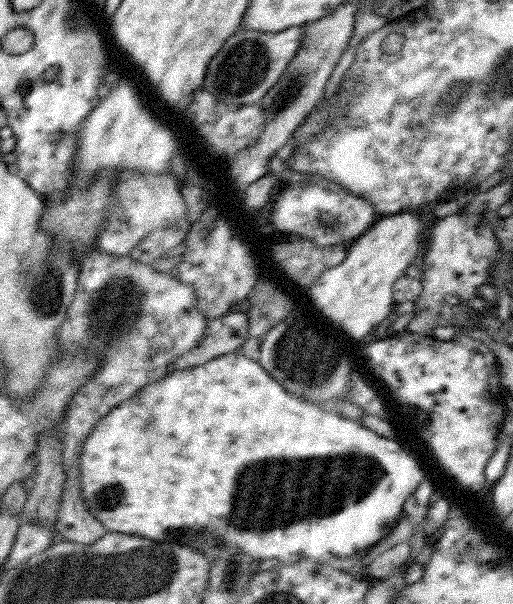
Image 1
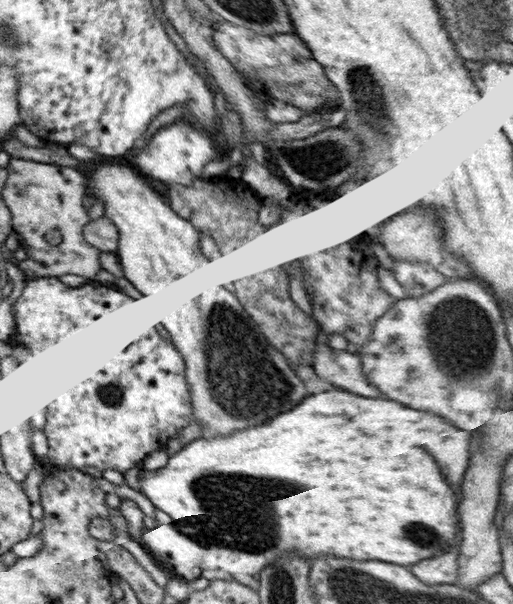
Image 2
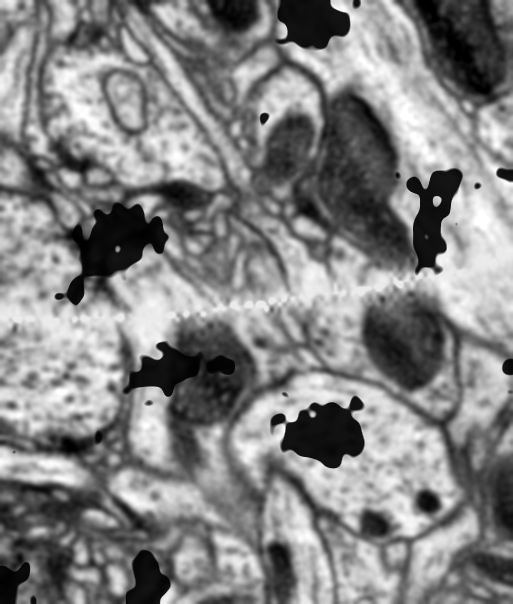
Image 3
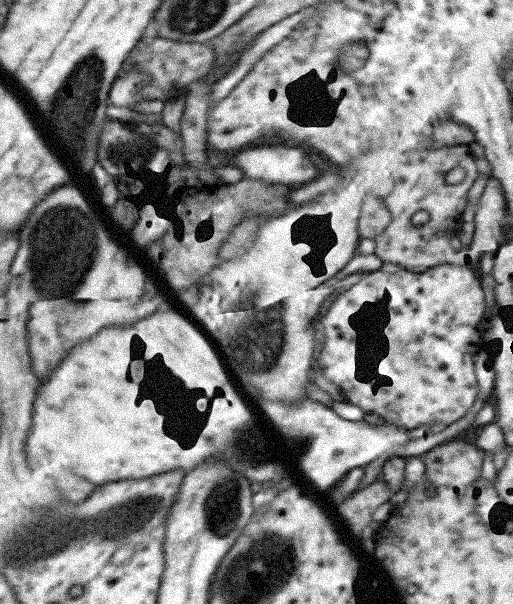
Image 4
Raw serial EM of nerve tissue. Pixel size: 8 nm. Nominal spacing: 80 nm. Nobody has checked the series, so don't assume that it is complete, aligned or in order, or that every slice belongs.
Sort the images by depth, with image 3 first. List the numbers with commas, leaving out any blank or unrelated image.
3, 4, 2, 1

